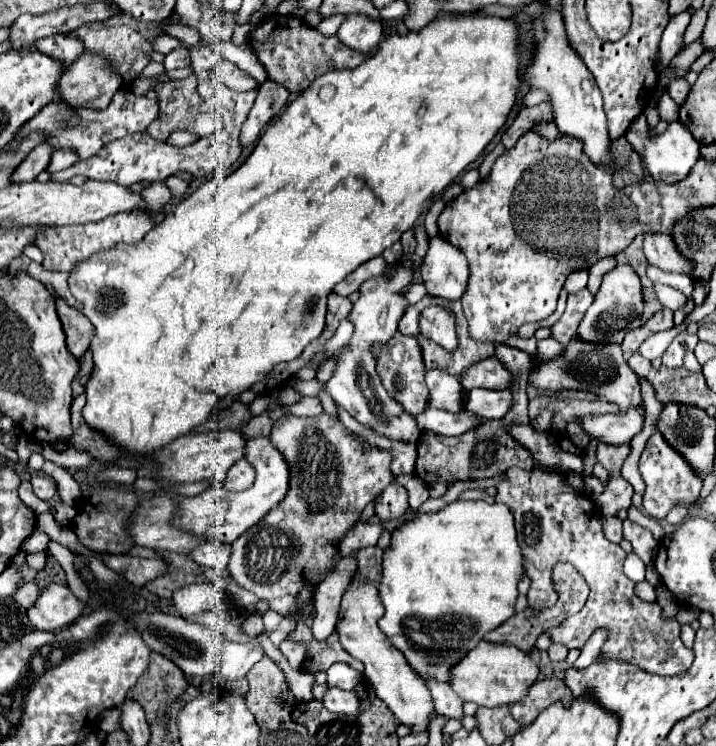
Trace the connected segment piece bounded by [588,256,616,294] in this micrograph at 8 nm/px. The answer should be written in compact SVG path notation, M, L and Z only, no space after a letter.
M606 256L606 258L600 258L594 266L590 266L590 280L588 280L588 288L592 290L592 294L598 292L600 288L600 282L602 282L602 276L616 266L616 256Z

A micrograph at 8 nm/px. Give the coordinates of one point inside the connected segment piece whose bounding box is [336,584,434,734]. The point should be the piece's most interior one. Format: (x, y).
(395, 683)

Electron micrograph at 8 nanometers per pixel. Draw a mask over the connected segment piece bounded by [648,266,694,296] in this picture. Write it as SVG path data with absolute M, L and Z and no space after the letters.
M648 266L648 278L654 280L654 282L660 282L660 284L668 284L668 286L680 290L680 292L686 294L686 296L692 296L692 292L694 292L694 282L692 282L692 278L686 276L686 274L662 272L662 270L654 268L654 266Z

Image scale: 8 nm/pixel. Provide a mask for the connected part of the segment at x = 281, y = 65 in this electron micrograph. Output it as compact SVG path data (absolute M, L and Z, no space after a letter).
M278 16L262 20L250 32L250 46L264 66L268 80L290 88L292 94L304 92L318 76L330 70L346 70L364 62L364 56L344 46L336 36L320 36L320 32L308 26L298 16Z

